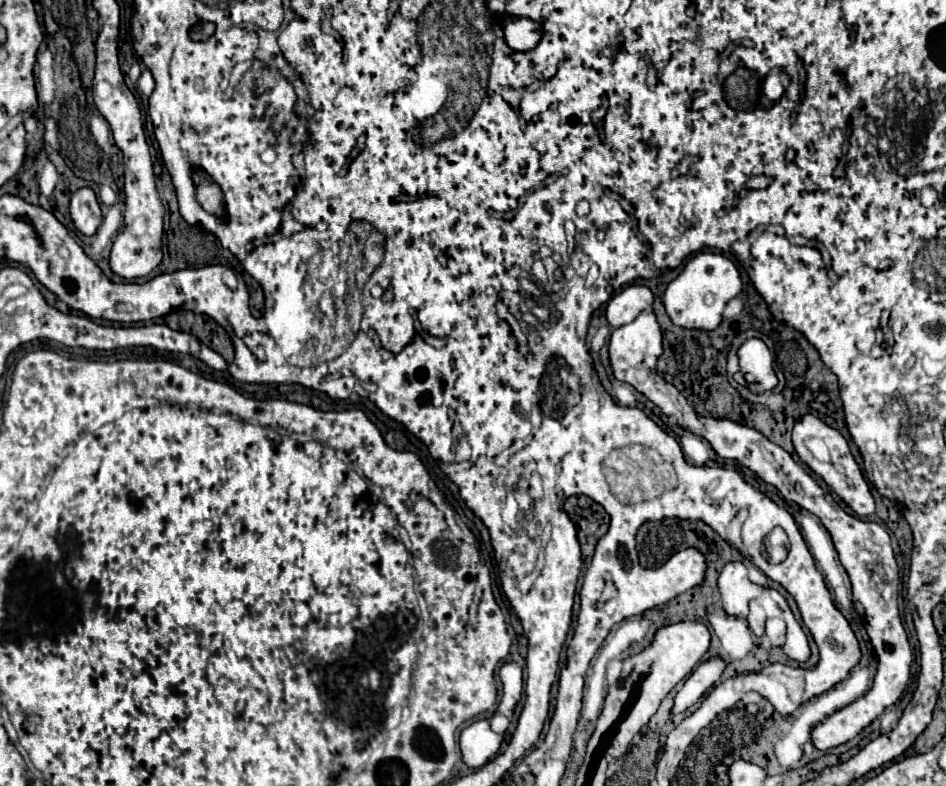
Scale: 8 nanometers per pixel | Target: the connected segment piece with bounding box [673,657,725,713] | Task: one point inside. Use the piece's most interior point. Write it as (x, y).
(707, 674)

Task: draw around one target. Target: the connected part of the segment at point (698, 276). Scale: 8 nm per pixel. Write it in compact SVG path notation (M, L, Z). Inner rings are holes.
M699 253L691 257L685 263L681 275L667 285L663 305L675 325L685 329L711 331L721 323L721 315L727 301L739 293L741 293L741 277L735 263L729 257L723 257L721 253Z

